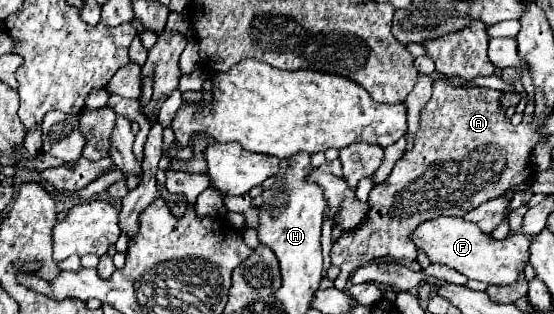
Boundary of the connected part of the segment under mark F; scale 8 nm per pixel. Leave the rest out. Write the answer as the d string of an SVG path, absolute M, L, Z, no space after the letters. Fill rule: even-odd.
M443 216L443 218L433 218L431 222L423 222L423 226L415 230L413 242L429 256L431 262L445 264L465 274L467 278L497 286L515 284L519 276L523 276L525 266L529 262L529 238L525 234L511 234L505 240L495 240L489 234L481 232L479 226L463 218Z

